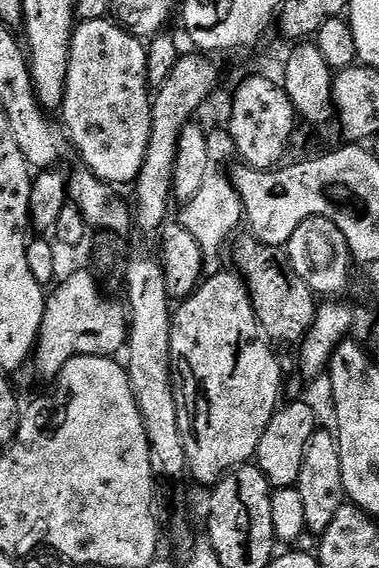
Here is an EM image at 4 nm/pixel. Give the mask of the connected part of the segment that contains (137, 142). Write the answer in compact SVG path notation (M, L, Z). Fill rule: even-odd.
M104 18L79 22L74 28L70 50L61 122L76 140L76 149L82 153L85 166L98 178L111 185L133 184L144 169L152 135L154 104L147 44L117 22Z

